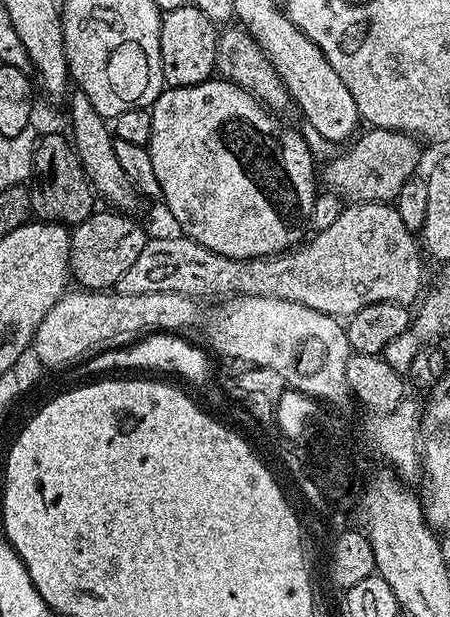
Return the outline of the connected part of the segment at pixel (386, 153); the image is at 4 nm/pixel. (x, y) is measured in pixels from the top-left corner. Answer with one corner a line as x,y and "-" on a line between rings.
374,127
365,131
369,132
362,131
352,141
354,144
350,152
345,152
342,156
334,155
324,165
325,173
320,173
320,183
328,191
336,192
345,202
388,204
396,201
403,182
410,180
418,171
422,145
408,132
391,132

